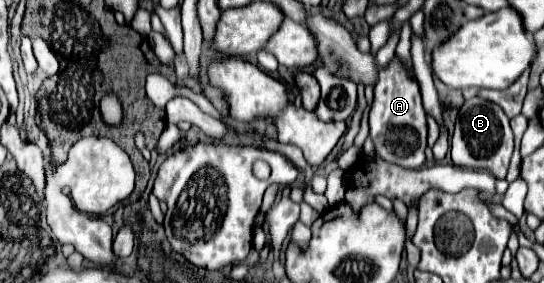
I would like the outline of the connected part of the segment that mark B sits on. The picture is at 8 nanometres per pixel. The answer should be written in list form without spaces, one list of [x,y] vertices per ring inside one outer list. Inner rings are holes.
[[[473,97],[463,103],[463,107],[457,113],[455,133],[453,133],[453,163],[459,167],[471,167],[471,169],[485,169],[497,179],[507,177],[509,161],[513,155],[513,133],[509,127],[509,117],[505,111],[495,105],[493,101],[487,101],[483,97]]]

